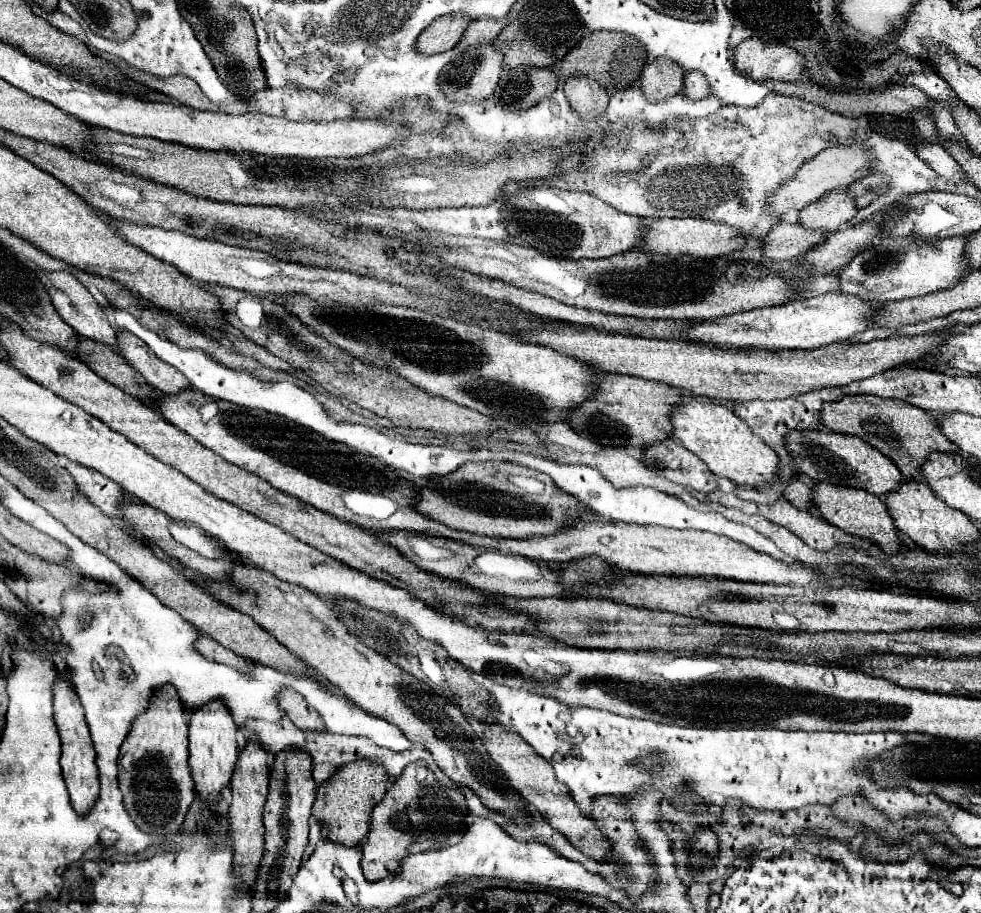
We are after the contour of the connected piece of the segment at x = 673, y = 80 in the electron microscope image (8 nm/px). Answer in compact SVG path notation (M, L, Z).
M663 58L645 66L641 74L641 90L649 102L663 102L683 90L683 70Z

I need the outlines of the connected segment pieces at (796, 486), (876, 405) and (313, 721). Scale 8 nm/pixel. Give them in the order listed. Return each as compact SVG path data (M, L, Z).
M801 478L789 482L787 492L785 492L785 498L787 498L793 506L797 506L799 510L809 512L809 510L813 508L813 494L811 494L811 490L807 488L807 484L805 484Z
M845 396L841 402L827 402L821 410L821 422L829 432L863 436L867 444L891 458L907 480L921 478L921 468L931 452L957 454L959 448L939 430L935 414L911 406L901 400L873 396Z
M283 690L279 696L279 706L287 712L291 722L305 732L325 732L325 722L315 708L311 708L305 698L293 690Z

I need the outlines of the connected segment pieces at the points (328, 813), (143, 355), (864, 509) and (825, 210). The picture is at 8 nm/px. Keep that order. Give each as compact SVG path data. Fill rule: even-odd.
M363 762L347 770L347 782L333 782L331 776L329 780L319 784L313 806L313 818L327 826L327 838L331 842L343 846L357 846L365 840L369 832L371 810L385 796L387 780L389 778L385 778L385 770L381 770L381 766L369 766L369 762Z
M119 330L117 334L119 342L119 352L125 356L125 360L139 372L143 378L161 390L163 394L179 394L183 390L193 388L185 376L181 376L179 370L169 366L167 362L159 360L145 342L139 338L133 338L133 334L125 334L125 330Z
M815 482L815 512L821 512L821 516L841 528L843 532L857 536L857 538L865 538L871 540L875 544L879 544L879 548L893 556L901 550L903 540L899 538L899 530L893 524L893 518L887 512L887 506L873 494L865 492L865 490L853 490L853 488L837 488L837 486L829 486L825 482Z
M833 192L815 202L813 206L805 208L799 214L799 224L807 230L821 230L821 232L837 232L845 222L855 216L857 208L853 206L853 198L847 192Z

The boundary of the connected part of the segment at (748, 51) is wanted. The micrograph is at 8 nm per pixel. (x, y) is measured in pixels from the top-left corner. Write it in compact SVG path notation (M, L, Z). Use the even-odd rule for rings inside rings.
M749 38L735 46L733 66L739 74L755 82L795 82L803 72L803 58L789 46Z

